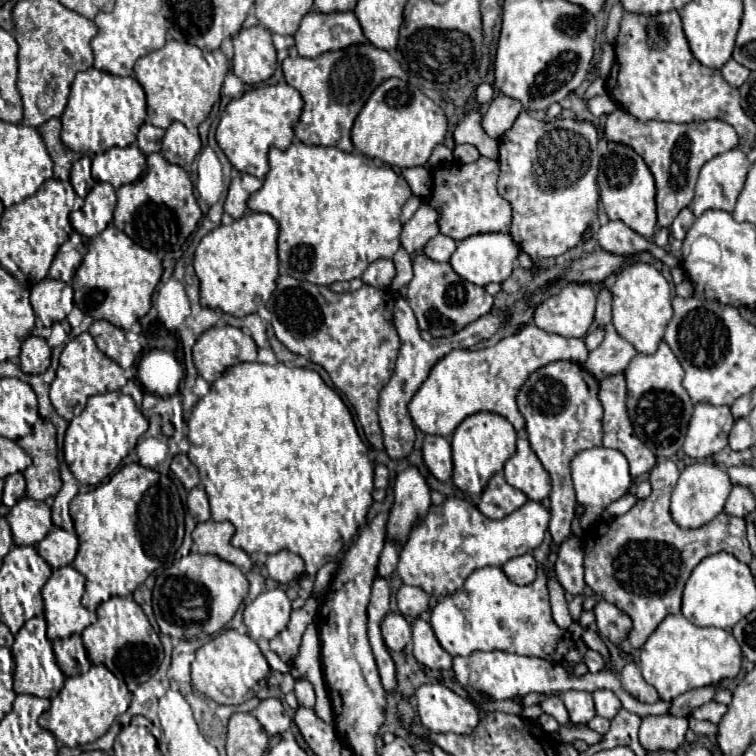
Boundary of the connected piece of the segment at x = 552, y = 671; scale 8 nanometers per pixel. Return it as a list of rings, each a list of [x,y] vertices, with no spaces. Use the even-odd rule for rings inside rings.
[[[491,650],[491,652],[475,652],[467,658],[463,656],[455,656],[453,660],[453,672],[455,678],[465,686],[465,688],[473,688],[473,690],[481,690],[485,694],[491,694],[495,700],[503,700],[503,698],[517,698],[517,696],[525,696],[529,692],[539,692],[539,694],[557,694],[557,692],[567,692],[567,690],[585,690],[585,692],[595,692],[595,690],[611,690],[615,692],[615,696],[621,700],[623,708],[629,712],[635,712],[637,716],[645,718],[645,716],[657,716],[657,714],[667,714],[669,710],[669,702],[655,702],[655,704],[643,704],[639,700],[635,700],[631,694],[627,694],[619,682],[619,678],[615,674],[611,674],[609,670],[601,670],[597,674],[587,672],[585,676],[571,676],[563,670],[563,666],[559,664],[551,664],[543,658],[529,658],[529,656],[519,656],[519,654],[511,654],[511,652],[503,652],[503,650]]]

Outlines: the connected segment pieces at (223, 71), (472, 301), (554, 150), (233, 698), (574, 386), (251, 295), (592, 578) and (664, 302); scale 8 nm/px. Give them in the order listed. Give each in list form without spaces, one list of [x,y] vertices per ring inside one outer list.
[[[169,40],[161,50],[149,52],[147,56],[139,58],[135,62],[135,78],[139,80],[139,84],[143,86],[143,90],[147,94],[149,122],[159,126],[159,128],[169,128],[169,124],[175,120],[175,122],[185,124],[189,130],[195,130],[209,116],[213,104],[220,99],[221,86],[229,71],[229,67],[230,61],[220,50],[201,52],[193,44],[177,42],[177,40]]]
[[[421,254],[413,258],[413,272],[413,280],[407,286],[407,302],[415,312],[419,328],[427,330],[435,338],[451,336],[463,330],[467,324],[487,314],[493,306],[493,296],[487,294],[485,288],[463,280],[449,264],[433,262]]]
[[[521,112],[511,130],[499,140],[499,194],[513,208],[511,238],[531,258],[561,256],[581,242],[587,226],[597,218],[599,188],[597,130],[591,122],[539,122]]]
[[[227,630],[197,650],[195,662],[191,664],[191,684],[199,694],[215,700],[217,704],[235,706],[249,700],[255,686],[265,680],[269,672],[271,668],[253,638],[239,634],[237,630]]]
[[[553,362],[535,370],[517,394],[517,408],[525,418],[525,430],[531,442],[533,452],[537,454],[543,468],[549,472],[553,490],[551,490],[551,522],[549,532],[555,546],[561,546],[563,540],[571,536],[571,522],[575,518],[575,490],[571,484],[571,460],[581,450],[601,446],[603,430],[601,416],[603,408],[597,398],[599,382],[575,362]]]
[[[251,212],[229,226],[221,224],[199,242],[193,264],[201,280],[203,308],[219,308],[225,314],[245,318],[267,304],[279,276],[277,232],[279,226],[269,214]]]
[[[659,460],[649,474],[653,486],[649,498],[639,500],[627,514],[611,518],[607,522],[607,532],[605,522],[599,522],[583,534],[585,584],[633,620],[627,638],[617,646],[623,656],[641,648],[665,616],[681,612],[685,582],[703,558],[725,550],[745,564],[751,560],[743,518],[719,514],[715,520],[695,530],[681,530],[673,522],[669,514],[669,498],[677,480],[679,468],[671,460]]]
[[[631,262],[615,274],[615,282],[609,286],[609,292],[613,296],[613,326],[619,336],[631,342],[637,352],[653,354],[663,338],[667,322],[673,316],[669,282],[655,266],[647,262]]]

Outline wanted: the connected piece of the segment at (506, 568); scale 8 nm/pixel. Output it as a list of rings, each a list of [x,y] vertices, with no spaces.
[[[523,554],[517,558],[507,560],[507,564],[503,564],[503,572],[505,576],[513,582],[513,584],[531,584],[535,580],[535,570],[537,570],[537,562],[531,554]]]

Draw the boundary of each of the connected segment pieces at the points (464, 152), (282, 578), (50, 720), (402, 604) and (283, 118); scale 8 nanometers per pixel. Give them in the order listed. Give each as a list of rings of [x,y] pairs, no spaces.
[[[457,144],[453,148],[453,156],[459,162],[475,162],[479,158],[479,150],[473,144]]]
[[[281,550],[277,554],[267,556],[265,568],[269,572],[269,578],[275,580],[277,584],[295,582],[295,580],[299,580],[299,574],[305,572],[303,560],[289,550]]]
[[[99,664],[83,676],[71,676],[65,680],[65,686],[59,696],[51,700],[51,708],[41,714],[39,726],[49,730],[61,744],[69,748],[83,746],[101,738],[109,730],[113,720],[129,708],[129,702],[131,692],[127,690],[127,684],[103,664]]]
[[[401,586],[397,592],[397,606],[403,616],[417,618],[429,610],[429,596],[417,586]]]
[[[271,84],[259,86],[245,92],[241,98],[235,98],[227,104],[217,126],[217,144],[225,152],[227,160],[245,174],[251,174],[259,180],[269,172],[267,152],[269,146],[287,150],[293,142],[293,128],[299,122],[303,112],[303,98],[289,84]]]

